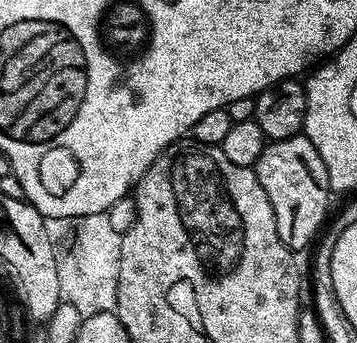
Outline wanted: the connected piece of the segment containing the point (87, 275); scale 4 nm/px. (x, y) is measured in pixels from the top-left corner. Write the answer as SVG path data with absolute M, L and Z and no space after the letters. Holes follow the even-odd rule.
M106 212L80 217L77 221L73 254L62 253L57 259L59 292L64 303L71 303L83 316L91 313L113 312L117 305L117 248L120 247L120 233L111 229ZM93 243L107 243L97 246Z

